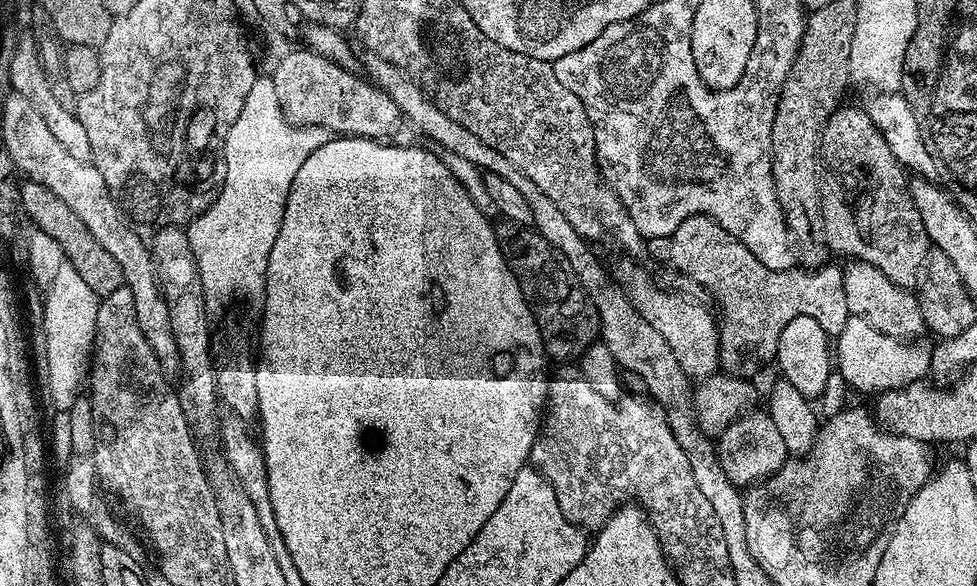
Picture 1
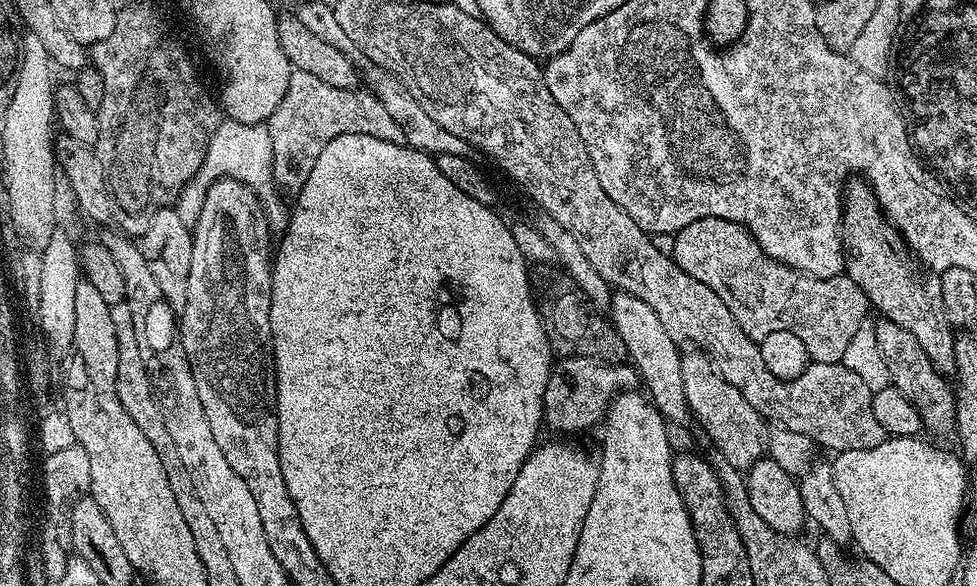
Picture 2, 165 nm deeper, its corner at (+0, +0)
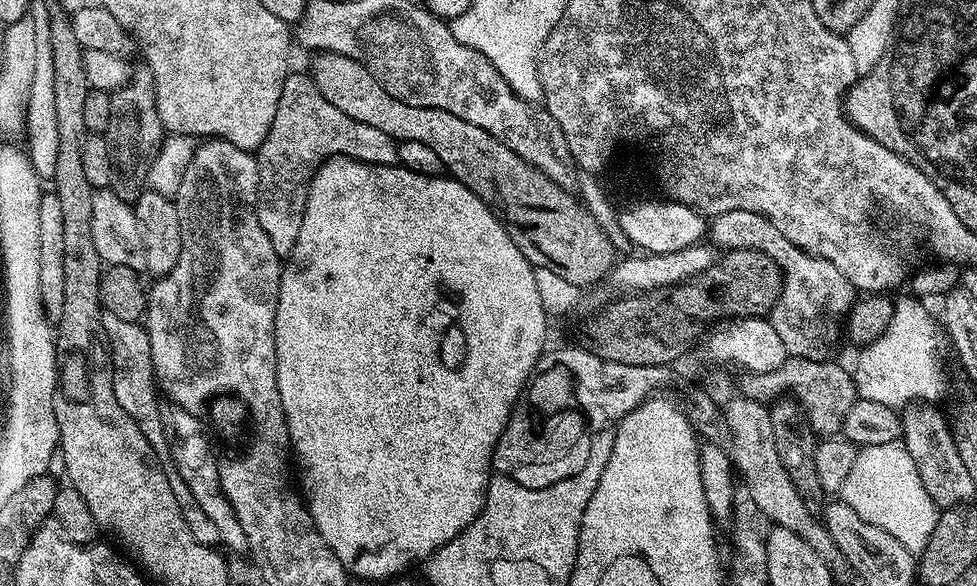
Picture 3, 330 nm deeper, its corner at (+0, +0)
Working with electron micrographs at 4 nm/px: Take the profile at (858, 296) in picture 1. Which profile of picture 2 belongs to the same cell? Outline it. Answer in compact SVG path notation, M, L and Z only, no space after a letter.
M881 319L879 323L875 325L876 341L888 364L891 383L915 406L925 429L929 428L936 436L944 436L947 432L955 433L956 398L949 381L932 365L930 358L926 356L926 350L922 350L918 338L914 338L910 330L904 330L893 320Z

